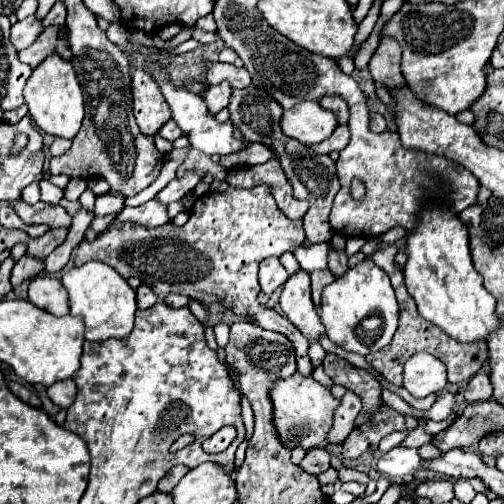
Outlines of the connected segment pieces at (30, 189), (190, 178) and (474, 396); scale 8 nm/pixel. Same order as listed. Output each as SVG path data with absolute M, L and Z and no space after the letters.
M34 182L24 188L21 199L30 205L40 201L40 188L38 182Z
M186 174L184 178L174 178L172 182L168 182L168 186L164 190L160 190L156 194L156 200L162 202L162 204L170 204L170 202L176 202L180 200L186 192L190 192L198 182L202 180L202 174Z
M478 372L470 378L466 384L466 402L480 402L480 400L490 400L492 398L492 382L486 372Z

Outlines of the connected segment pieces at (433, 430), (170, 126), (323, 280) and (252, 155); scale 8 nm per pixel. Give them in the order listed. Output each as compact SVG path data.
M457 404L454 406L452 414L448 417L448 420L444 422L435 422L435 421L428 419L426 420L424 429L431 436L435 436L439 432L445 430L448 426L450 426L450 424L452 424L452 422L456 419L456 416L458 416L458 405Z
M168 120L162 128L160 128L160 132L158 132L162 138L166 138L166 140L170 140L170 142L174 142L176 138L180 138L182 136L182 130L178 128L178 124L174 124L174 120Z
M318 270L318 272L310 272L310 280L312 280L312 302L316 306L316 310L320 308L320 292L326 284L334 282L336 278L332 276L330 270Z
M250 144L250 148L222 156L220 162L226 166L244 166L244 164L262 164L274 156L274 150L264 146L264 144Z

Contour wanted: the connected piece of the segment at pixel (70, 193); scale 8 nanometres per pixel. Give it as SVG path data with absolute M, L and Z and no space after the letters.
M70 180L68 186L64 188L64 198L66 200L78 200L78 196L84 192L84 180Z

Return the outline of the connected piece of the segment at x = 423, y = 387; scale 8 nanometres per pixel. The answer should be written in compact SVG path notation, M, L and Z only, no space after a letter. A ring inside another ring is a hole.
M414 354L404 364L404 388L416 398L426 398L432 392L440 392L446 384L446 366L432 354Z

